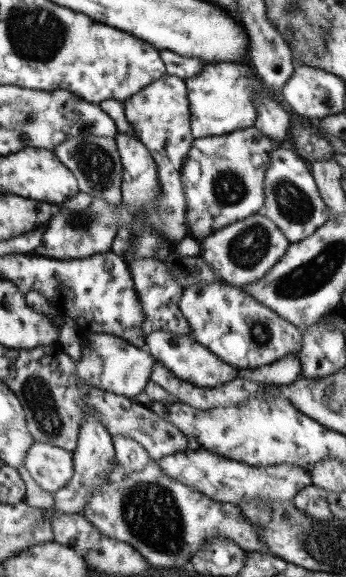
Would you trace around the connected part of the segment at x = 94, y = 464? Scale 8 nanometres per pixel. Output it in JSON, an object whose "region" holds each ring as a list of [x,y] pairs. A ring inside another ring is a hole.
{"region":[[[92,406],[87,409],[87,416],[85,416],[85,420],[80,425],[77,443],[71,452],[71,457],[73,460],[73,475],[62,488],[59,488],[53,494],[53,508],[65,514],[81,513],[82,509],[86,507],[86,501],[88,501],[91,492],[97,487],[97,484],[107,480],[107,476],[111,468],[113,468],[115,456],[111,436],[97,421],[97,416],[95,416]]]}

